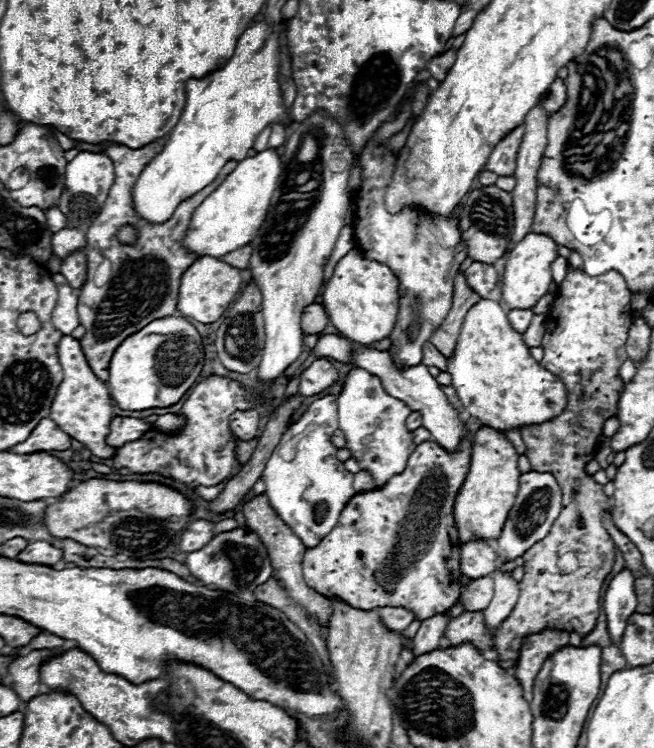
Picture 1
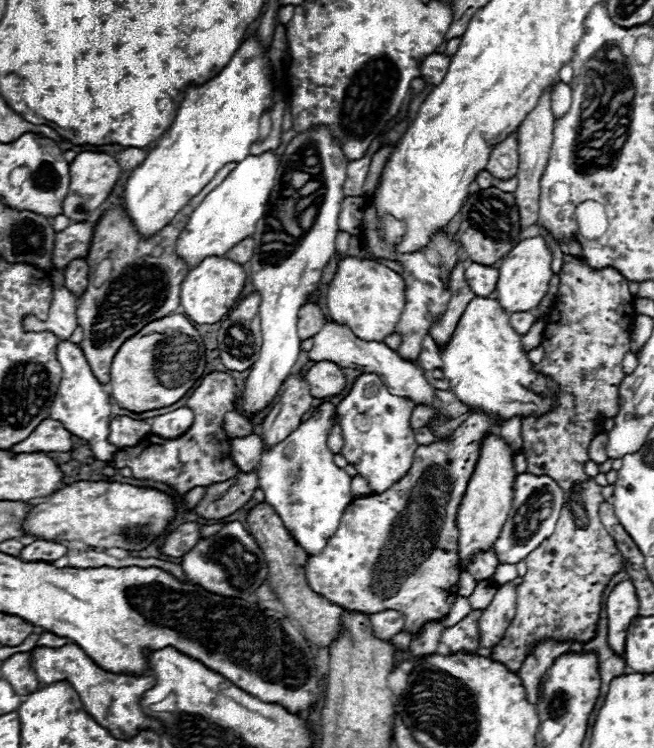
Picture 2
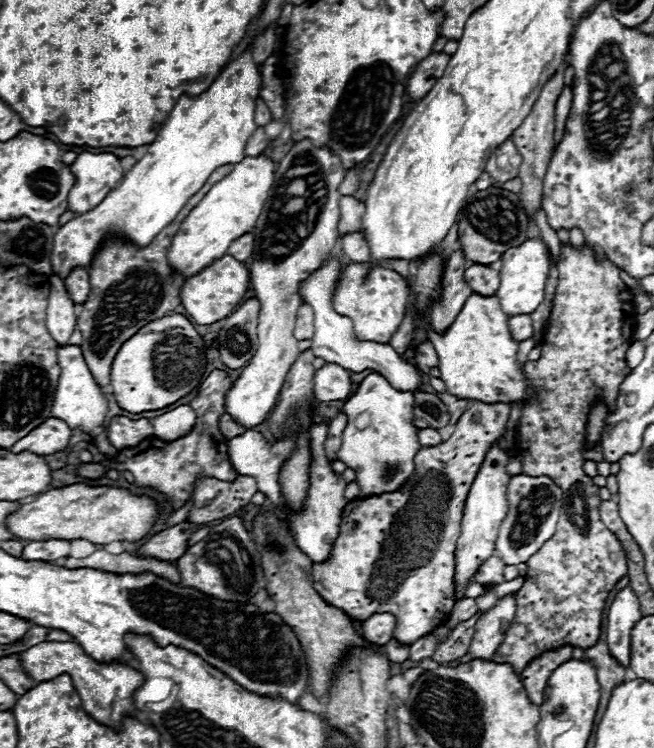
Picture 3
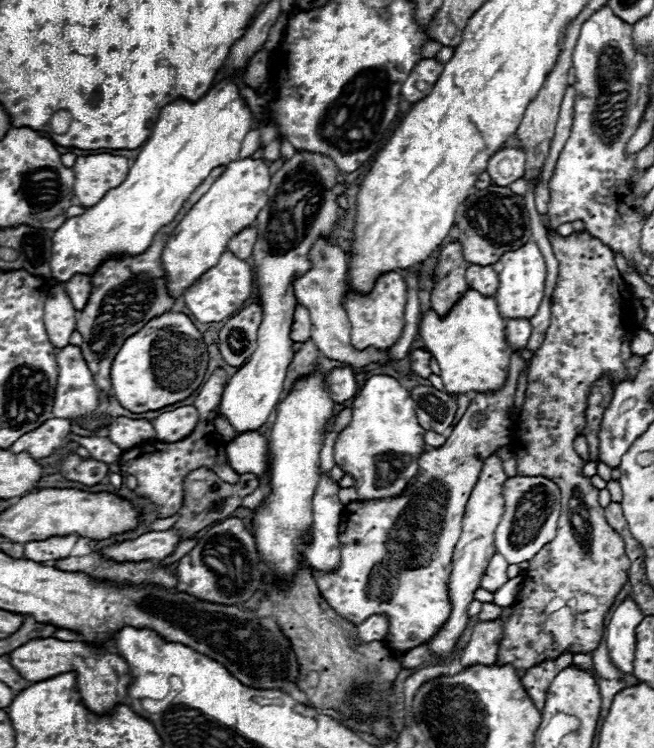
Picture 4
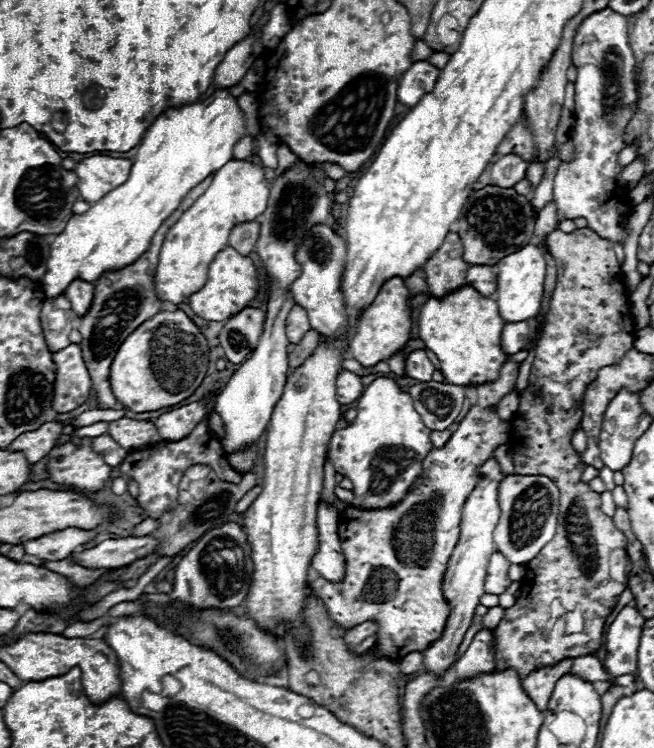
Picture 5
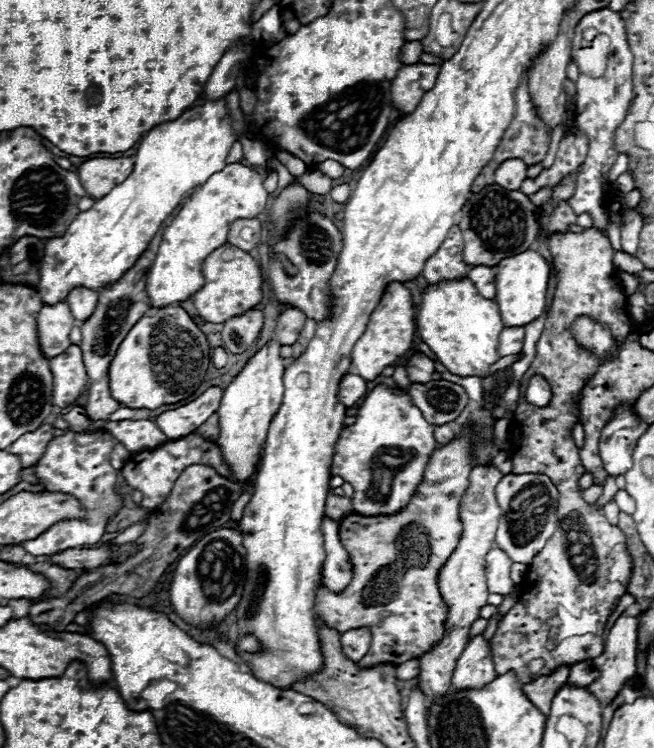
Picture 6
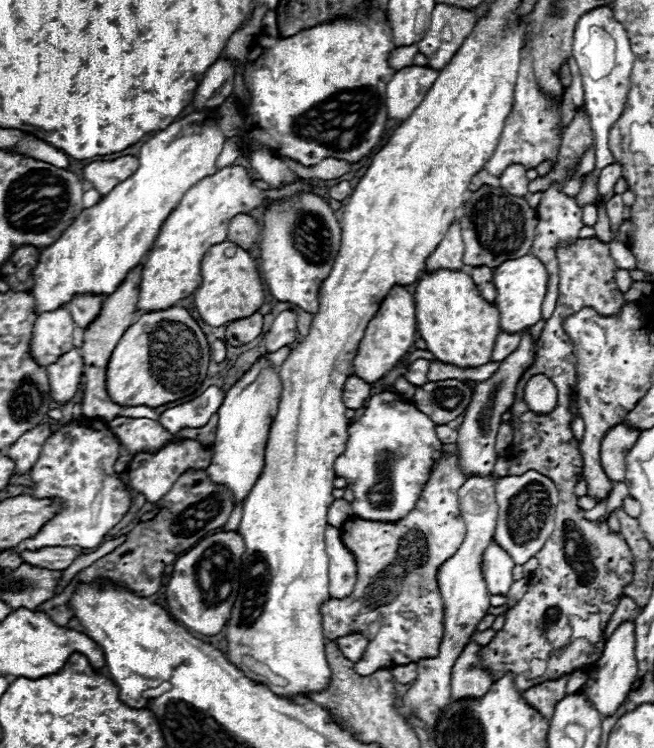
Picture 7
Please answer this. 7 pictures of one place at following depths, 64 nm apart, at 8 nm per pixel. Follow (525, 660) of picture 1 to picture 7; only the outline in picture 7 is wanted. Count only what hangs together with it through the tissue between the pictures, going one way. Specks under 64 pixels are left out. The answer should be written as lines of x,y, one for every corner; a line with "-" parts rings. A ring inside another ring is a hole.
562,676
558,680
548,680
548,682
542,682
542,684
536,684
532,688
528,688
522,698
534,706
546,720
552,718
554,714
554,708
556,708
556,702
560,702
560,698
564,698
564,690
566,690
566,682
568,682
568,676

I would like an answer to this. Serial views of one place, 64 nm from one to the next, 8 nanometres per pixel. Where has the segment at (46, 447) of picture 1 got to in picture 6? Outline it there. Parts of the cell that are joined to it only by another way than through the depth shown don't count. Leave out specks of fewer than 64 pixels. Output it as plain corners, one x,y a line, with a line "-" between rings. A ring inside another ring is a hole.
44,424
44,426
36,428
34,432
22,434
12,446
6,448
6,452
16,454
16,456
20,458
22,468
34,466
34,464
42,458
42,454
44,454
44,450
46,450
48,442
54,438
54,430
56,430
54,426

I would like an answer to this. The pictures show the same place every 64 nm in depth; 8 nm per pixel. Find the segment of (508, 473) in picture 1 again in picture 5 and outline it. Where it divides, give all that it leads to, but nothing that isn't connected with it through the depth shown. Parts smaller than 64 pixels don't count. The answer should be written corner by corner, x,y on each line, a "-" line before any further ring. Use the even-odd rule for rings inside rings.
486,460
478,468
478,482
472,490
472,494
464,502
462,510
462,522
460,522
460,540
452,552
452,558
448,560
448,570
444,572
442,578
442,594
446,602
450,604
450,616
444,626
444,634
432,642
424,650
424,670
432,672
436,676
444,676
454,660
458,646
464,640
464,634
468,626
472,624
474,610
480,604
480,598
484,594
484,580
486,580
486,568
488,568
488,558
496,550
496,544
492,540
492,532
498,524
500,518
500,504
498,504
498,484
504,480
504,474
498,466
496,460

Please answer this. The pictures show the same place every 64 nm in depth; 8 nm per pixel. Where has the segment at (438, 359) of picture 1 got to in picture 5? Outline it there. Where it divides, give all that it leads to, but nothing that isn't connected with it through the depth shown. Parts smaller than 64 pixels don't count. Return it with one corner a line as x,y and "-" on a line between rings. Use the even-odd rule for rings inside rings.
414,350
412,354
408,354
408,358
406,358
406,374
410,378
420,380
420,382
428,382
428,380
432,380
432,372
434,372
434,366
428,360
424,350

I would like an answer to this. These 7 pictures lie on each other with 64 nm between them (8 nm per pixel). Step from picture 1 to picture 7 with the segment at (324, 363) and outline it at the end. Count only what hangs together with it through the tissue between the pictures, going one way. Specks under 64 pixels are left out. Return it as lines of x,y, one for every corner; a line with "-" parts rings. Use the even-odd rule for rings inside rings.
350,376
344,386
344,404
346,408
362,408
370,396
370,384
358,376

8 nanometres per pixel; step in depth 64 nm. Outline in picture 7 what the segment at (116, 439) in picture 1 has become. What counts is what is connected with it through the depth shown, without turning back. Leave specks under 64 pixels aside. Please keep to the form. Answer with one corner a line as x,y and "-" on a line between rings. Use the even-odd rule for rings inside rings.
120,418
108,422
108,428
116,434
122,448
126,448
130,454
138,452
158,452
166,444
174,440
164,426
160,426
158,420
148,418

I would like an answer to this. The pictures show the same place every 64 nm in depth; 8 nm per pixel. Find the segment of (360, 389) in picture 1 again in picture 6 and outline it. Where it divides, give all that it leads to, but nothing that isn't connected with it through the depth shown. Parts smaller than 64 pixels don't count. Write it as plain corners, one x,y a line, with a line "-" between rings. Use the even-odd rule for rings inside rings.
376,386
362,398
356,422
342,430
332,458
332,474
352,484
354,512
364,516
390,516
408,506
436,448
440,446
436,446
434,426
426,422
410,396
398,388

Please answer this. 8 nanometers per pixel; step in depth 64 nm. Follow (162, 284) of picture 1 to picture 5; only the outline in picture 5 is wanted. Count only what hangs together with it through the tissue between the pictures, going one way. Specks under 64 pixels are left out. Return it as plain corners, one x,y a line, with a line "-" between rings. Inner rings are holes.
212,176
206,178
204,182
200,182
196,188
192,188
180,202
180,206
174,210
174,214
164,220
164,224
158,228
158,232
152,238
150,248
130,266
118,270
118,272
106,272
96,284
94,284
94,300
92,300
92,308
88,310
88,314
84,318
80,318
78,322
78,332
82,334
82,356
84,356
84,364
88,368
88,374
92,378
92,392
94,392
94,400
96,400
96,408
100,410
108,410
108,408
116,408
118,400
112,394
110,388
110,364
118,352
118,346
126,340
126,336
130,336
144,320
152,318
154,314
158,314
162,310
162,302
156,298
154,294
154,286
152,286
152,276
154,270
158,266
158,254
164,242
164,236
168,232
170,226
176,224
176,220
180,218
180,214
192,206
192,202
204,194
204,190
210,186

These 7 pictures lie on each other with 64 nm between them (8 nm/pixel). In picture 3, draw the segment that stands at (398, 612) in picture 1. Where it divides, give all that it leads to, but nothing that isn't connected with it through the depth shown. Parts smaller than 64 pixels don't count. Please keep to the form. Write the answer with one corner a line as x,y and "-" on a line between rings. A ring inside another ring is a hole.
382,612
382,614
372,614
364,626
362,626
362,632
364,632
364,638
370,640
370,642
376,642
376,644
386,644
390,638
392,638
392,630
394,630
394,616
390,612

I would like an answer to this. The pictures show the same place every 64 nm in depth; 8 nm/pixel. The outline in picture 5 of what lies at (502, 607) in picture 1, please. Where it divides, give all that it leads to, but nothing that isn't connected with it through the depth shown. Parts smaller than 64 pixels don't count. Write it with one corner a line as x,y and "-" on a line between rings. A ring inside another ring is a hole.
480,630
468,650
460,656
460,660
454,664
456,668
456,680
468,680
476,678
480,674
488,674
496,670
494,660
494,632

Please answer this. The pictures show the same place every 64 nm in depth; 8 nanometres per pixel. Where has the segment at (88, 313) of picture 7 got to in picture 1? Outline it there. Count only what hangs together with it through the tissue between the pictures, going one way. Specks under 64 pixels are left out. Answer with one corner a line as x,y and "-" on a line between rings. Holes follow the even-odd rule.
76,250
72,256
68,256
68,258
62,262
60,274
66,278
68,286
72,286
72,288
82,288
82,284
86,282
86,268
88,268
86,254
84,254
82,250

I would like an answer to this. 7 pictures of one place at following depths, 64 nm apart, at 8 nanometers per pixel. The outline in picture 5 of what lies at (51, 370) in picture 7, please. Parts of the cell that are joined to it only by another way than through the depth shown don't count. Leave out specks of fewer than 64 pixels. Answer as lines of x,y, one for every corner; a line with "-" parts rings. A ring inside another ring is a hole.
70,344
68,348
52,354
52,360
56,362
52,406
56,412
72,412
82,402
86,402
92,390
92,380
86,370
80,346

